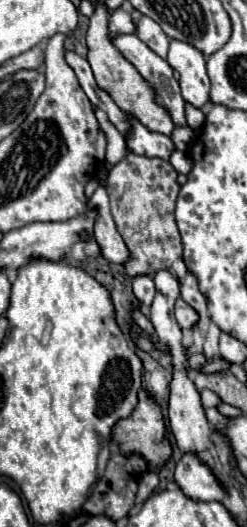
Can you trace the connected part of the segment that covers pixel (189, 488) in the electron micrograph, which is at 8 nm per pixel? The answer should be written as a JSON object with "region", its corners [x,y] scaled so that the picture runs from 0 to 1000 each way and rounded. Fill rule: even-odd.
{"region":[[[757,861],[717,877],[709,915],[741,930],[741,937],[798,953],[895,953],[911,934],[862,903],[854,888],[798,873],[798,865]]]}

